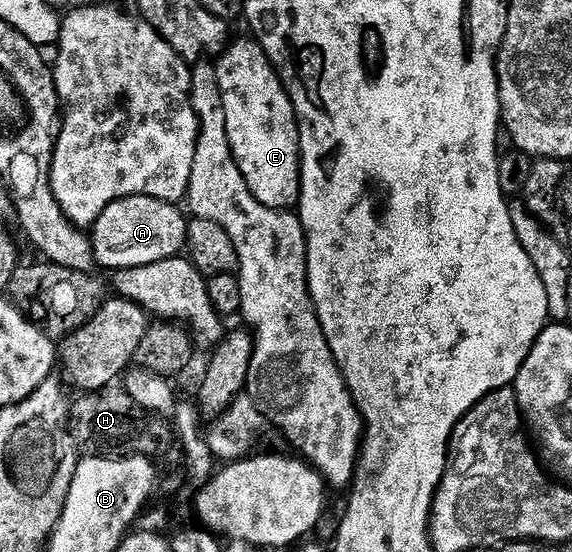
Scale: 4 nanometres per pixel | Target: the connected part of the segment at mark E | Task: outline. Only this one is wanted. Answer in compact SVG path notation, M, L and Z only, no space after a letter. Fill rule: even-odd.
M245 35L231 42L224 52L215 58L218 87L222 91L222 111L226 111L226 135L230 139L230 151L250 187L252 197L271 209L291 210L300 204L300 132L292 100L284 89L276 68L264 54L259 41Z

